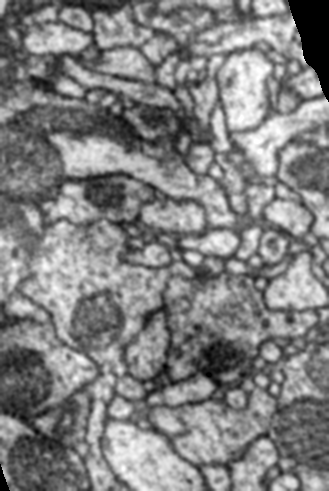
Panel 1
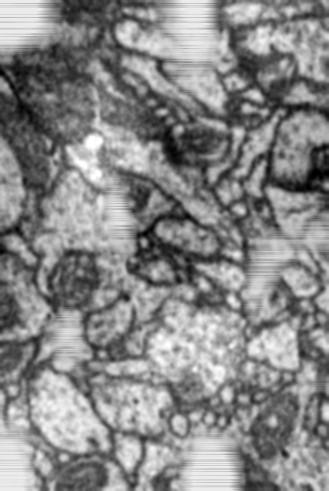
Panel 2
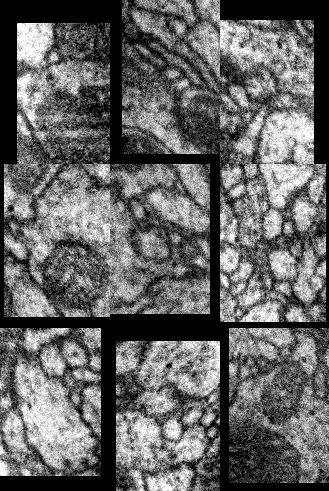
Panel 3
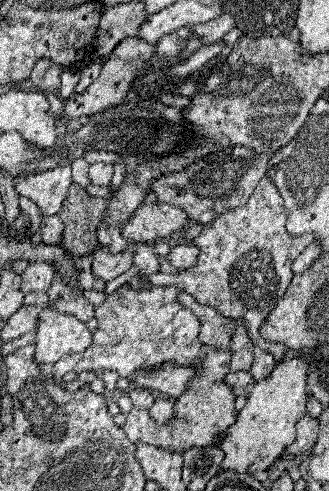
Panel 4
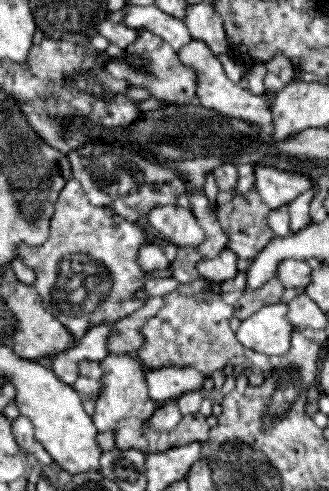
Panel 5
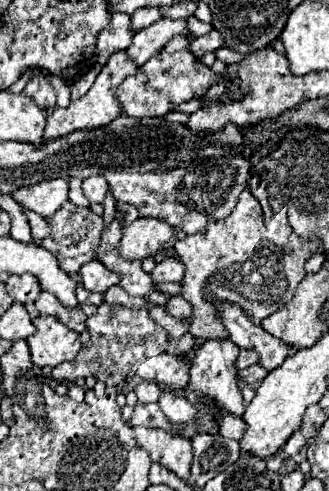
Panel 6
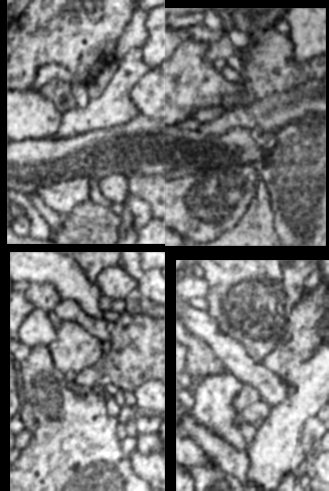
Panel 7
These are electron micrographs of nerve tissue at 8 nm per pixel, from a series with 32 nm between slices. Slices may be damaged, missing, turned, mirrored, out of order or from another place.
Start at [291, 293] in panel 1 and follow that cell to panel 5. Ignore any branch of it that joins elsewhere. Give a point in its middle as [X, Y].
[267, 332]

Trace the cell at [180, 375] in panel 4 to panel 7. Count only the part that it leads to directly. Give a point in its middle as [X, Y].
[153, 396]

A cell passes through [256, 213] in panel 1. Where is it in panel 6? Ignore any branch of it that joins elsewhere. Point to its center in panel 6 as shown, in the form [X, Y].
[40, 230]

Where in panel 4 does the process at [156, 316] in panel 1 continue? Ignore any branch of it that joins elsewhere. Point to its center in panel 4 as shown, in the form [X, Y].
[216, 330]

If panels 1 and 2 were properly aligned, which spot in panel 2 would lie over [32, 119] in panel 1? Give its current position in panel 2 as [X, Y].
[81, 61]

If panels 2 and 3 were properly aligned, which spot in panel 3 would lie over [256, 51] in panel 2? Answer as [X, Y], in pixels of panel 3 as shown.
[235, 49]

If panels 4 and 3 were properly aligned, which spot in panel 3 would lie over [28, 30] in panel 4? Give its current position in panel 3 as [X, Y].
[278, 47]

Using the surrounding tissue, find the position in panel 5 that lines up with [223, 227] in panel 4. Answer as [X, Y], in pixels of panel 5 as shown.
[115, 225]

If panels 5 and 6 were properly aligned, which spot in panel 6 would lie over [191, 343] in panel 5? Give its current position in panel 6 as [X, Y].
[127, 355]

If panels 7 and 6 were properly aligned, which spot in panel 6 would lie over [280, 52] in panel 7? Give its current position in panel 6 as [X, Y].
[274, 70]

